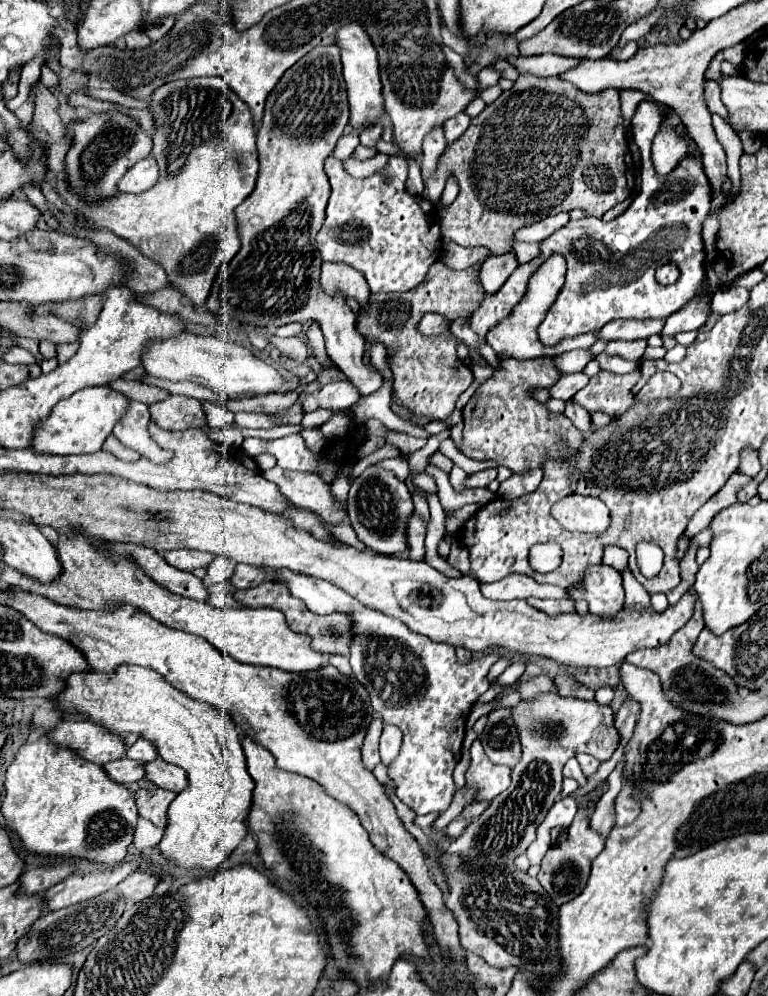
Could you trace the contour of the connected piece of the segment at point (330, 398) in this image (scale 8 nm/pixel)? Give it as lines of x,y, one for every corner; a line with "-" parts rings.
332,381
318,391
306,395
302,399
304,413
316,411
316,409
328,409
328,411
344,411
350,405
354,405
360,399
358,389
350,381

